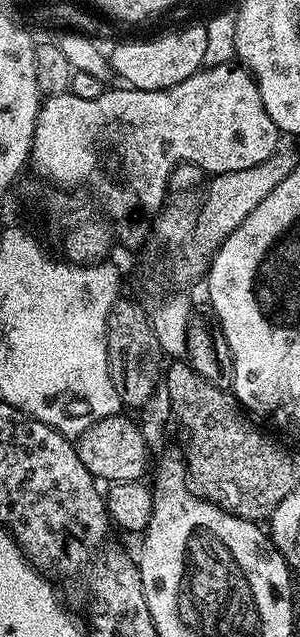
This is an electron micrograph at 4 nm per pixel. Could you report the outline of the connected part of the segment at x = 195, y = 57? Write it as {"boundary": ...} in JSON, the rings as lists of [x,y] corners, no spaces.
{"boundary":[[[193,24],[190,28],[181,28],[178,32],[169,32],[166,36],[157,36],[154,40],[133,40],[130,44],[117,44],[108,53],[109,62],[118,77],[122,76],[124,83],[131,88],[158,92],[164,88],[183,82],[183,78],[191,78],[191,74],[201,71],[207,45],[207,30],[205,24]]]}

